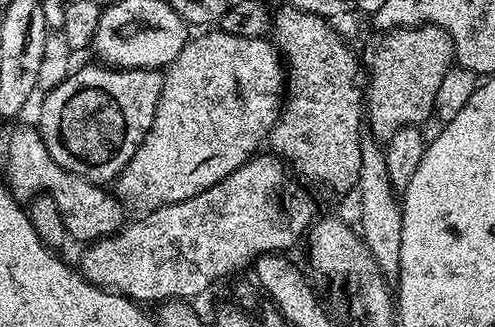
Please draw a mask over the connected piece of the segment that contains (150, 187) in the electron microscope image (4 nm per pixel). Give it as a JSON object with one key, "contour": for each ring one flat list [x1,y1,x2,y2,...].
{"contour":[[214,31,199,32,202,33,199,37,198,34,191,36,186,46,180,51,180,55,176,55,174,62,165,70,156,115,152,119,152,127,148,131,148,135,144,135,136,155,132,155,130,162,123,167,122,172,116,178,116,186,118,185,118,189,116,188,117,196,127,206,135,205,136,208,142,209,138,211,149,211,158,209,162,205,187,201,196,195,200,195,204,190,211,189,213,185,218,185,225,177,232,175,232,171,239,169,245,161,249,161,252,155,261,150,258,148,264,145,264,142,269,138,270,131,278,121,279,113,282,112,284,86,288,74,284,68,284,58,278,52,273,40,266,37,237,37,231,33,221,31,210,32]]}

